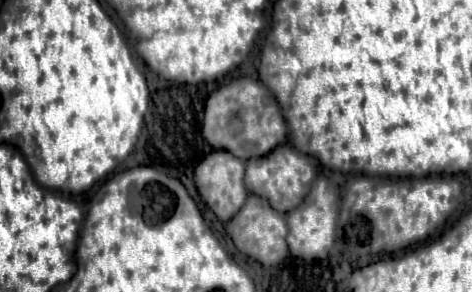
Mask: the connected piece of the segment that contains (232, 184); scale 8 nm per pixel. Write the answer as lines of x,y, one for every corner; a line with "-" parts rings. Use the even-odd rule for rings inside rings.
211,151
197,167
195,167
195,185
207,207
223,221
227,223
245,203
247,199
247,189
243,183
243,173
245,173
245,163
231,155
229,151

